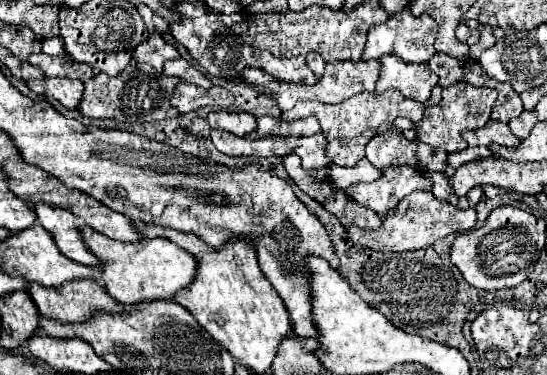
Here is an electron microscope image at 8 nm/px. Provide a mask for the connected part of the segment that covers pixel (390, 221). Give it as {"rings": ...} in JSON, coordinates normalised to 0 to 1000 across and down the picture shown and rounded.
{"rings":[[[755,512],[740,523],[711,571],[704,571],[700,597],[689,613],[660,613],[653,603],[634,608],[634,624],[645,645],[664,651],[678,667],[697,672],[737,672],[737,667],[766,667],[788,656],[795,640],[828,624],[828,619],[854,619],[868,603],[872,571],[865,555],[843,560],[824,549],[814,533],[803,533],[792,523],[792,512]]]}

